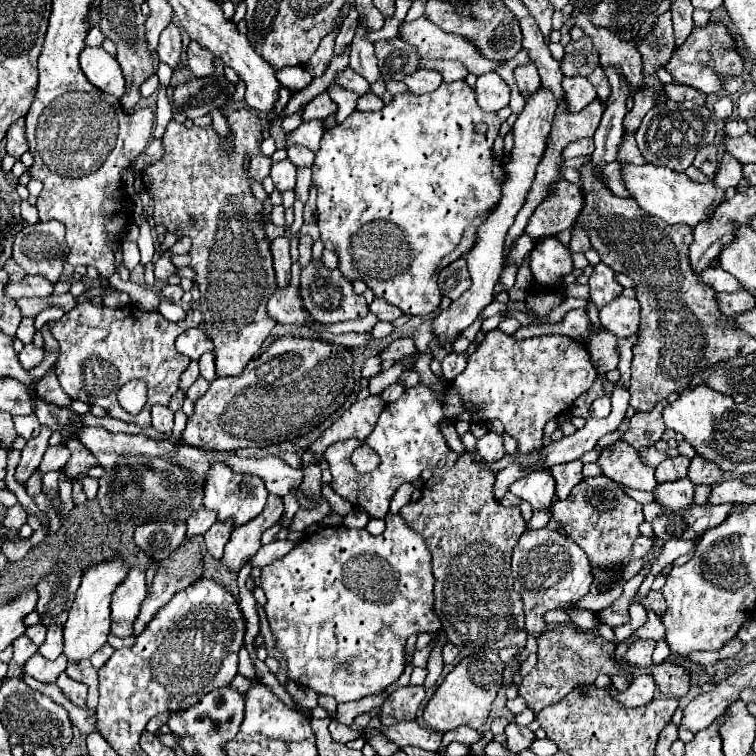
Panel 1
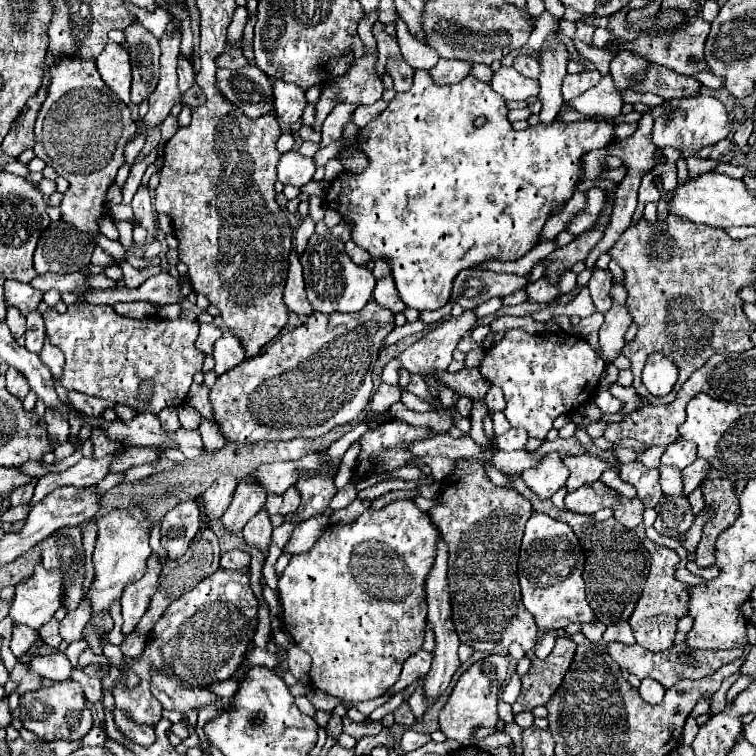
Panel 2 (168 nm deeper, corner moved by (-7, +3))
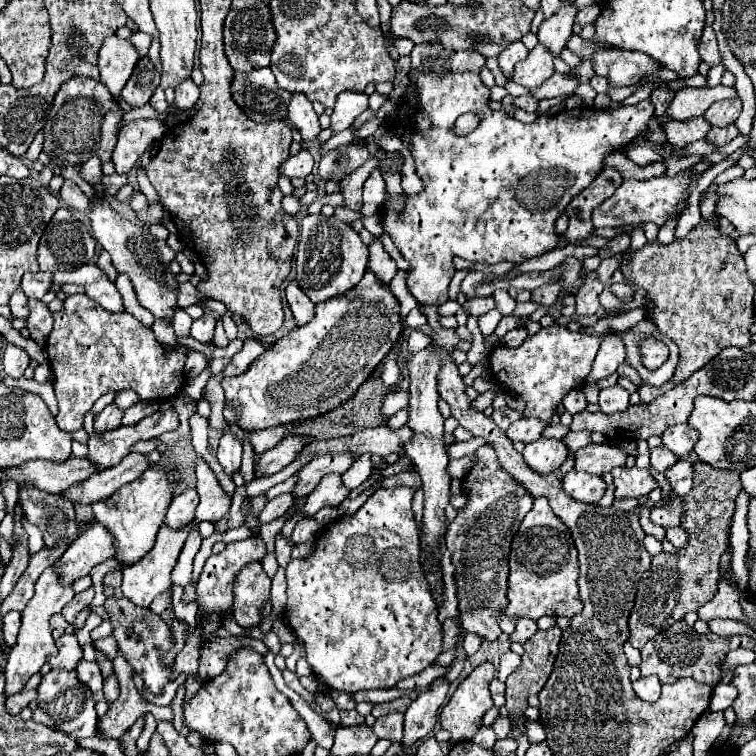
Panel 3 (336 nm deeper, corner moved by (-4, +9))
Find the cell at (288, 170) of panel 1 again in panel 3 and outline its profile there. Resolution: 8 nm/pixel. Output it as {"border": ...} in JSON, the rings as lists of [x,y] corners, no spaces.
{"border":[[[299,150],[279,166],[279,172],[287,178],[307,178],[311,170],[313,170],[313,156],[307,150]]]}

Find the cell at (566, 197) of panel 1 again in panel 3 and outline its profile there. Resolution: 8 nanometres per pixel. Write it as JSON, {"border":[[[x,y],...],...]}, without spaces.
{"border":[[[681,172],[675,178],[659,176],[649,180],[625,180],[611,198],[607,198],[601,206],[593,210],[593,226],[623,226],[623,224],[639,224],[639,222],[653,222],[657,226],[663,226],[667,216],[673,212],[681,212],[685,208],[685,196],[687,196],[687,184],[691,176],[689,172]]]}

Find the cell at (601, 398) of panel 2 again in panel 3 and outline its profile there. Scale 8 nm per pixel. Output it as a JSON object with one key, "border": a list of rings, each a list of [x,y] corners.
{"border":[[[619,386],[605,388],[599,394],[599,406],[601,406],[601,412],[605,412],[605,414],[623,412],[629,406],[629,392]]]}

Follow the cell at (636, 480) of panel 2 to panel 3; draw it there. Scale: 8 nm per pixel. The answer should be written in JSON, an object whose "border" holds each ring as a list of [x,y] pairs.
{"border":[[[613,468],[613,482],[615,482],[615,498],[637,498],[641,494],[649,494],[651,490],[659,488],[657,480],[649,474],[647,468]]]}

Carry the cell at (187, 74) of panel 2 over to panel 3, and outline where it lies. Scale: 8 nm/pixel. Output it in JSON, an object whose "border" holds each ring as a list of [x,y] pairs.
{"border":[[[183,80],[177,88],[175,88],[175,108],[185,110],[185,108],[193,108],[193,104],[199,98],[199,86],[193,80]]]}

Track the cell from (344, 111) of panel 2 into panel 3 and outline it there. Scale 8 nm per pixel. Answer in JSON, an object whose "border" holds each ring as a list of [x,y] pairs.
{"border":[[[343,92],[331,114],[331,130],[333,134],[343,132],[351,126],[353,118],[367,110],[367,94],[365,92]]]}

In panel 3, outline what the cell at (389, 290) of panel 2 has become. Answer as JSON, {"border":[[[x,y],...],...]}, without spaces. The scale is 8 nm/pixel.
{"border":[[[375,238],[375,240],[369,244],[369,270],[375,272],[375,276],[377,276],[385,286],[389,286],[391,280],[395,278],[395,274],[397,274],[397,264],[395,264],[395,260],[383,250],[379,238]]]}

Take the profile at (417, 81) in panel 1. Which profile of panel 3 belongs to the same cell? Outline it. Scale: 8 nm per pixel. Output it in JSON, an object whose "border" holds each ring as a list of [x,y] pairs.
{"border":[[[463,50],[451,54],[451,72],[463,74],[463,72],[479,72],[479,68],[485,66],[485,58],[477,50]]]}

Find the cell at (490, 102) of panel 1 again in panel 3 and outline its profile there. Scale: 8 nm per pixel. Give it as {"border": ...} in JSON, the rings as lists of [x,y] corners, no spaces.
{"border":[[[537,44],[529,52],[527,60],[523,60],[515,66],[515,72],[511,76],[507,76],[507,80],[531,90],[531,88],[537,88],[539,84],[543,84],[547,78],[551,78],[553,72],[555,70],[553,70],[551,52],[547,48],[543,48],[541,44]]]}

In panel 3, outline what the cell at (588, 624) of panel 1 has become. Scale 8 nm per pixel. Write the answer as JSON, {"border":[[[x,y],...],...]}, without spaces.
{"border":[[[537,498],[521,522],[509,556],[509,590],[507,614],[501,618],[501,630],[513,634],[517,618],[539,620],[541,616],[575,616],[583,602],[577,592],[577,548],[567,526],[553,514],[547,498]]]}

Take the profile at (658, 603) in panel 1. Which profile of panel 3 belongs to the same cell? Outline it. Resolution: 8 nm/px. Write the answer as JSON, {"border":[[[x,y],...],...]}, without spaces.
{"border":[[[693,462],[693,488],[683,496],[684,517],[680,526],[689,533],[685,548],[677,554],[661,552],[653,556],[651,568],[639,580],[635,606],[629,616],[629,642],[643,648],[661,630],[679,622],[689,610],[697,610],[717,592],[719,560],[729,544],[729,524],[735,514],[735,498],[741,492],[739,472],[719,472],[703,462]]]}

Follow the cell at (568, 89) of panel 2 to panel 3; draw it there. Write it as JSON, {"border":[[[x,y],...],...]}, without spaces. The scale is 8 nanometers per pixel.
{"border":[[[555,72],[549,80],[545,80],[545,84],[541,84],[531,94],[537,100],[543,100],[543,98],[559,98],[559,96],[563,98],[563,96],[575,94],[575,88],[577,86],[579,86],[579,78],[577,76],[565,76],[565,74]]]}

